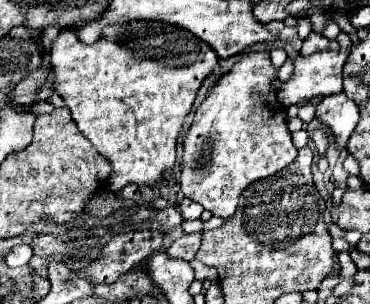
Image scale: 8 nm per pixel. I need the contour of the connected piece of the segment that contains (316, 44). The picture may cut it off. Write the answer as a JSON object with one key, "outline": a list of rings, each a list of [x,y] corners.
{"outline":[[[311,32],[305,40],[303,40],[303,48],[301,48],[301,56],[309,56],[309,54],[315,54],[315,52],[327,52],[327,50],[333,50],[337,52],[339,50],[339,44],[335,40],[329,40],[325,38],[323,34],[317,34],[317,32]]]}

